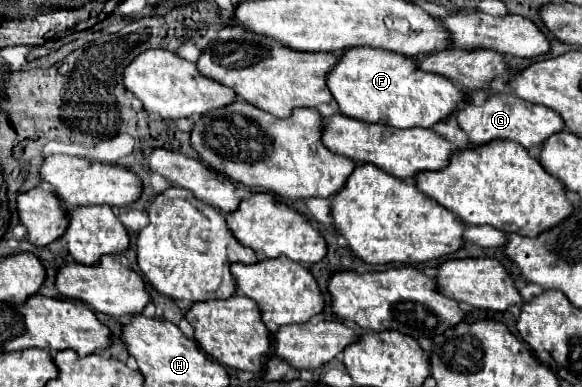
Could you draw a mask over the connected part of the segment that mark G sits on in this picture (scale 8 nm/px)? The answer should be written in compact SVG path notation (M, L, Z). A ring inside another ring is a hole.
M490 95L490 99L482 105L464 105L458 113L458 123L462 127L462 131L468 133L468 137L476 143L476 145L486 145L490 141L516 141L520 145L524 145L526 149L540 149L544 145L544 141L548 137L552 137L552 133L558 131L566 131L564 119L544 107L544 105L534 105L528 103L516 95Z

